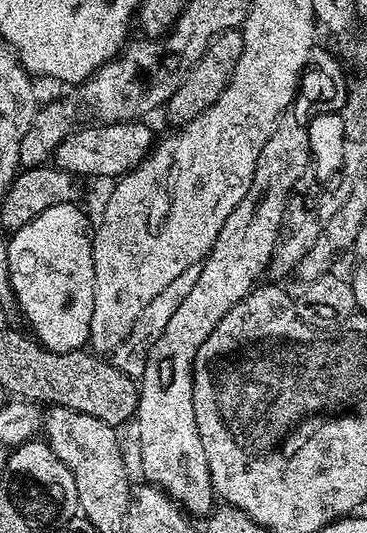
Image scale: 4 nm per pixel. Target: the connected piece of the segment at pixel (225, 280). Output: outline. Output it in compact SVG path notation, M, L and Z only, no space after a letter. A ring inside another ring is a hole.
M322 48L315 49L310 56L308 77L301 83L300 97L296 102L298 114L295 118L287 117L268 136L268 144L260 152L260 160L256 172L252 176L252 184L248 192L244 192L244 200L232 208L228 220L220 228L220 236L212 244L209 254L200 263L200 276L192 287L192 292L181 301L180 308L172 315L172 320L165 325L160 340L152 344L148 352L144 374L138 387L138 462L142 465L142 474L147 483L152 486L160 486L187 514L197 516L206 514L216 503L212 476L208 472L208 456L204 456L204 444L200 440L200 428L196 428L196 408L192 400L192 388L194 387L194 357L200 352L200 344L212 336L216 324L224 320L229 310L250 293L253 288L263 281L264 275L269 271L270 261L274 250L278 247L283 237L282 221L286 218L286 201L294 190L294 185L305 176L311 169L312 157L309 146L309 132L307 130L307 116L322 114L326 111L341 111L346 102L348 93L348 81L342 75L342 66Z

